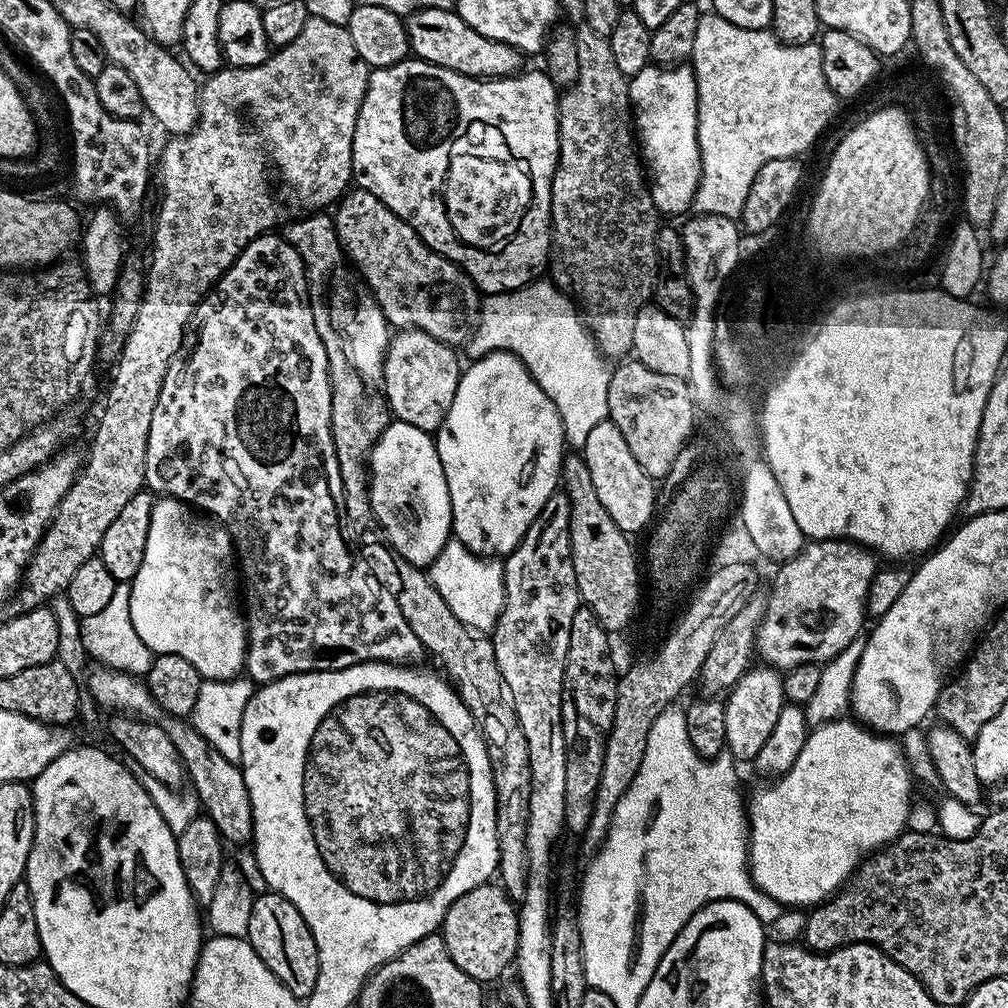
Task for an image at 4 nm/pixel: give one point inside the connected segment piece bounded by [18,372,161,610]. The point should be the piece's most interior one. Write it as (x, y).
(113, 471)

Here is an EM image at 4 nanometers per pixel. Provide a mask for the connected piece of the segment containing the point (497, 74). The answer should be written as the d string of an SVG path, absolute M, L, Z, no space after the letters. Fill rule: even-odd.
M421 8L407 17L408 42L411 55L415 59L436 64L449 73L461 72L464 75L461 77L464 78L503 78L513 75L521 67L519 64L522 56L517 49L478 34L466 21L460 24L462 17L452 20L452 14L444 16L446 11Z

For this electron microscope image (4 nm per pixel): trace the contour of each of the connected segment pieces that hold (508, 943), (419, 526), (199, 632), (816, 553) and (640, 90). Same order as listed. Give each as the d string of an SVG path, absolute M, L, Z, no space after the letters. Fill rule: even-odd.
M489 882L466 890L446 910L442 935L450 958L458 970L466 970L470 978L487 982L496 980L513 967L518 950L518 908L499 883Z
M396 420L376 440L366 465L369 502L385 530L387 543L412 564L431 565L452 532L450 494L435 439L418 426Z
M161 495L152 506L142 566L138 566L138 574L130 581L130 622L134 622L141 645L152 654L178 654L178 658L186 658L204 680L237 679L246 668L248 630L232 572L234 576L234 549L228 529L205 518L183 500Z
M813 540L805 543L802 551L792 560L779 565L780 573L772 584L772 592L767 593L768 605L764 621L756 635L755 655L760 656L765 665L777 670L795 668L798 664L823 665L836 657L854 638L861 635L866 609L864 599L868 584L874 578L878 560L869 549L852 543L851 540Z
M656 66L643 68L639 74L631 77L630 94L634 104L640 108L639 143L652 157L646 160L652 168L656 168L656 188L651 189L652 201L661 217L676 216L684 212L692 204L692 199L698 196L697 188L701 175L699 142L696 137L696 78L691 67L668 66L661 70Z

